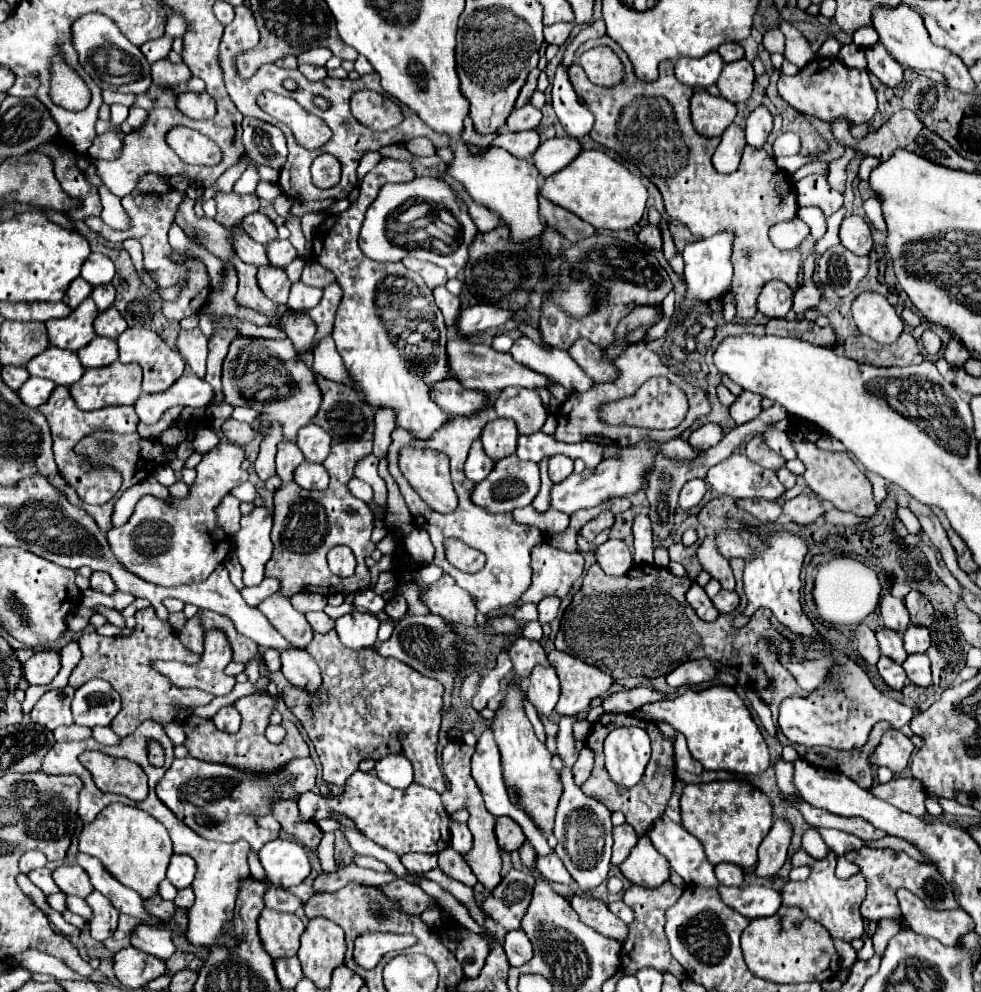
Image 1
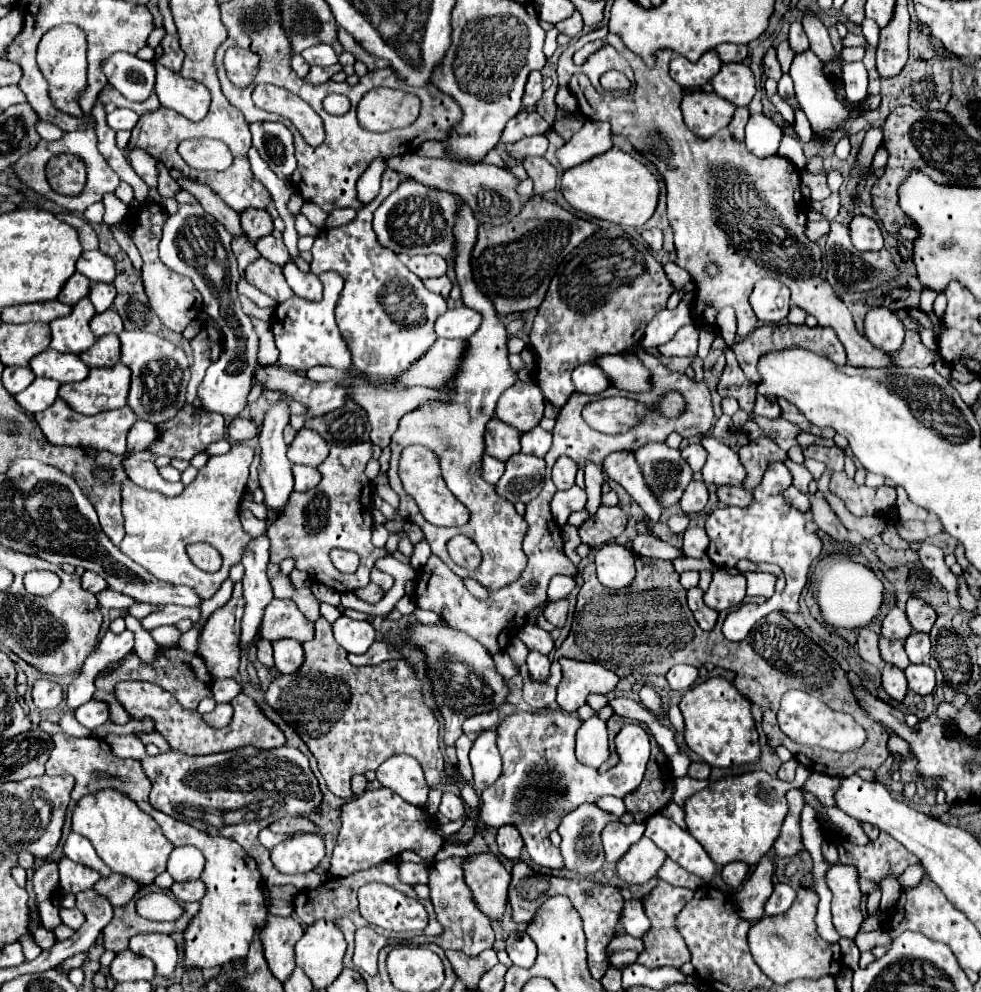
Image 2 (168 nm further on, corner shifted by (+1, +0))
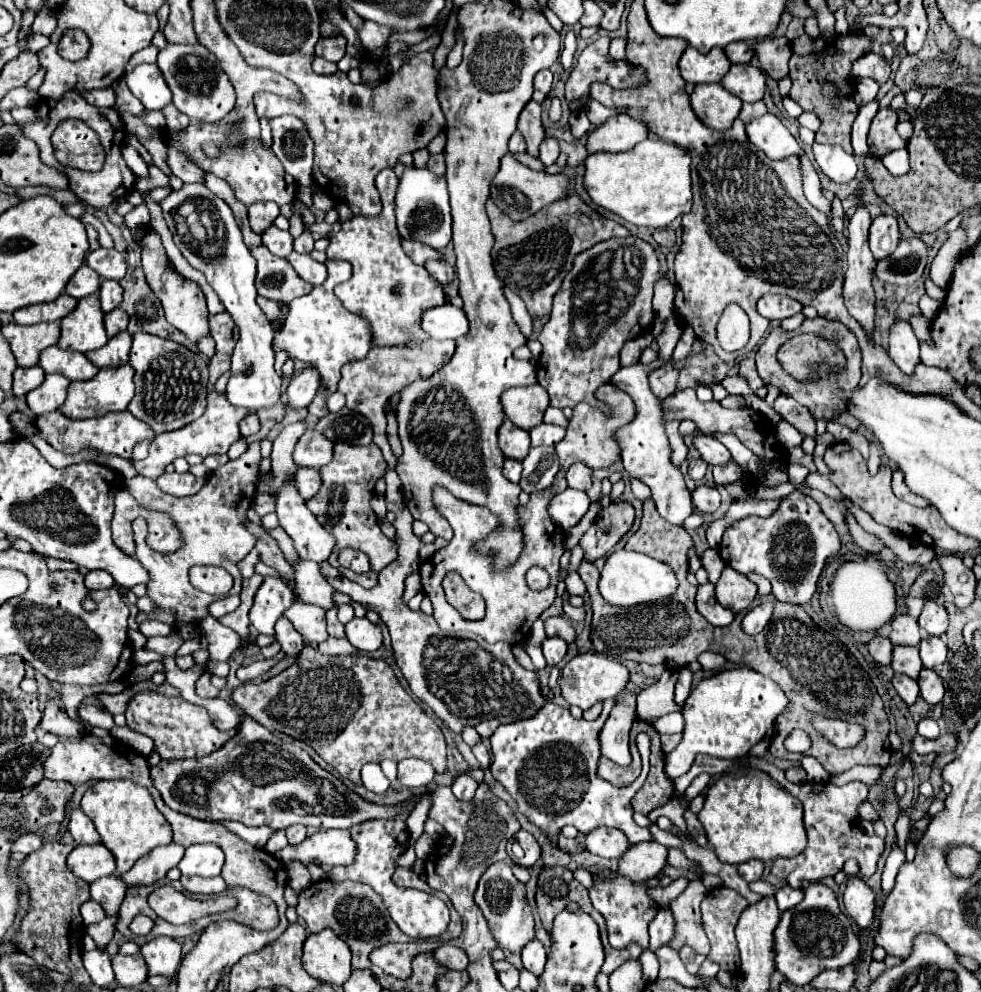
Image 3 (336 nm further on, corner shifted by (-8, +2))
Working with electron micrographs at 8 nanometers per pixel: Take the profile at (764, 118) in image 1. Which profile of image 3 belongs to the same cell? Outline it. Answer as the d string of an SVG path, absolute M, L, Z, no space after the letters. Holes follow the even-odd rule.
M771 113L753 119L747 125L749 141L759 147L769 159L785 159L791 155L803 157L805 151L797 143L797 139L789 133L789 129Z

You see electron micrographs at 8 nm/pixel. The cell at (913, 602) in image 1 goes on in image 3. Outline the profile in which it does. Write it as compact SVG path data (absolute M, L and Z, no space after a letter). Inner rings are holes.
M927 601L919 615L919 627L923 627L929 635L943 635L947 631L945 607L937 605L935 601Z

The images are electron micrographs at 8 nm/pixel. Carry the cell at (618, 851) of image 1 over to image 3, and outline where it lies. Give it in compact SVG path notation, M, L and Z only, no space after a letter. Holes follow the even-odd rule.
M599 827L585 835L585 847L587 847L587 851L591 851L599 857L619 859L631 847L631 843L627 841L627 837L621 829Z

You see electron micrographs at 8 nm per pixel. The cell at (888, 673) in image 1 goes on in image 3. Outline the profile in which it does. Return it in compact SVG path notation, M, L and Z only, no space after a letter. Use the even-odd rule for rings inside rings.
M897 673L897 675L893 677L893 687L895 687L895 691L899 693L899 697L901 697L907 705L913 705L913 703L915 703L915 699L919 697L917 681L915 681L915 679L911 679L911 677L907 677L907 675Z

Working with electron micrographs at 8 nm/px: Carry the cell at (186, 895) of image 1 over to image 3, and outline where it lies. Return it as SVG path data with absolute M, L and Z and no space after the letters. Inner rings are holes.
M181 877L179 879L183 889L191 891L191 893L197 893L197 895L217 895L221 891L225 891L225 881L223 877L211 877L211 879L205 879L205 877Z

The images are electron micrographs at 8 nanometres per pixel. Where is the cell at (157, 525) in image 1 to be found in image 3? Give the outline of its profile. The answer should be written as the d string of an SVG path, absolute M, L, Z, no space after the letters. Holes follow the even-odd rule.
M251 441L247 451L233 461L227 461L223 467L215 469L201 491L197 495L189 497L173 497L163 493L153 479L147 477L133 477L125 479L125 489L135 497L135 501L141 507L147 509L157 509L159 513L167 513L175 525L179 525L183 533L183 547L179 547L175 553L153 553L147 545L147 521L143 517L137 517L133 521L133 531L135 531L135 557L141 561L141 565L149 571L153 583L149 583L149 597L157 603L157 609L153 615L139 613L137 621L141 623L143 619L157 619L165 621L173 627L179 623L197 623L201 617L207 615L207 605L217 599L213 595L207 595L199 589L195 589L189 583L187 571L193 565L219 565L225 567L233 579L235 585L231 588L228 596L238 595L242 588L242 577L235 567L237 561L241 561L257 543L257 537L247 529L247 509L251 507L257 491L257 479L259 479L259 461L261 461L261 451L259 451L259 441Z

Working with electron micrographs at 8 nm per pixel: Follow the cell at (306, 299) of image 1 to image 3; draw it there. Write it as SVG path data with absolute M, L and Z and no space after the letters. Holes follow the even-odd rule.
M293 251L287 259L303 281L307 281L311 285L321 285L327 279L327 267L323 263L317 263L315 259L311 259L311 255L299 255Z

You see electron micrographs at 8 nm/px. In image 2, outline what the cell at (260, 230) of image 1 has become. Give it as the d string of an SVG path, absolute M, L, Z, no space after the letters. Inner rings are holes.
M246 209L240 213L240 223L250 241L272 233L272 217L264 209Z

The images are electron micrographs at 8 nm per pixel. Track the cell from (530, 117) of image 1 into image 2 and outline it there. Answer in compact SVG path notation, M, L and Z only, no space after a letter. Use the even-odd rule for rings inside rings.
M518 113L516 117L512 117L502 133L502 145L510 145L512 141L520 141L524 137L532 137L538 133L546 133L548 123L536 113Z

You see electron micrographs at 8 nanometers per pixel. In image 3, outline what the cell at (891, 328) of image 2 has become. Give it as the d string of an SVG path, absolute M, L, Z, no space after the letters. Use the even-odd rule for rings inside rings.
M895 321L889 329L889 357L903 373L913 373L913 367L919 363L919 341L911 329L909 321Z

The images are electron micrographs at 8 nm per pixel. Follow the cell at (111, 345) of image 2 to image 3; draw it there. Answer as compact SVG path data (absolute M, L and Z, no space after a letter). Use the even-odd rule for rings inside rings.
M127 331L117 333L113 339L105 343L105 347L97 351L85 353L89 361L93 361L99 369L103 367L121 367L129 361L129 351L131 351L131 335Z

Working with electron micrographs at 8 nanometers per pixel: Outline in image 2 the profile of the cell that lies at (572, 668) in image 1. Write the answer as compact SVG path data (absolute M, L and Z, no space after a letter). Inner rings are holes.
M560 659L562 665L562 681L556 687L558 697L556 703L562 711L574 713L578 707L586 703L590 693L610 693L616 689L620 677L598 663L584 663L574 659Z

